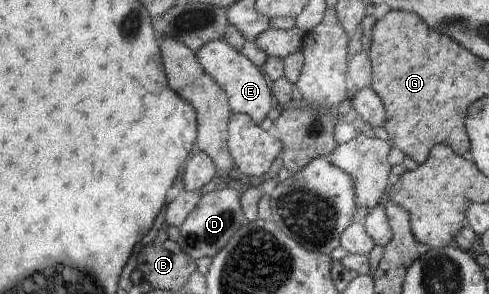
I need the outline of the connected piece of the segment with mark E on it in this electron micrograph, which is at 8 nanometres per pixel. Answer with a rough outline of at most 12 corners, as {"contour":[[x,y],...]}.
{"contour":[[224,39],[198,53],[234,113],[262,124],[279,107],[258,64]]}

